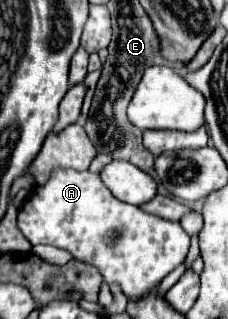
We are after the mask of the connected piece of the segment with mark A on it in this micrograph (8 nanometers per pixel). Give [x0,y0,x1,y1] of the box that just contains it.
[18,170,190,302]

